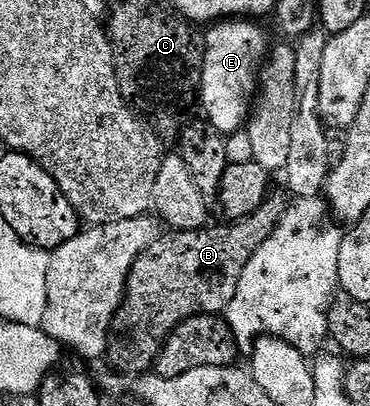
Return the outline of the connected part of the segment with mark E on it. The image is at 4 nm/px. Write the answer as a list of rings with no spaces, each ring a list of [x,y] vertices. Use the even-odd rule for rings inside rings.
[[[225,18],[213,23],[202,40],[204,65],[198,104],[201,109],[204,107],[208,123],[225,134],[241,131],[247,125],[258,95],[260,73],[268,59],[270,43],[256,24],[259,23],[248,18]]]

